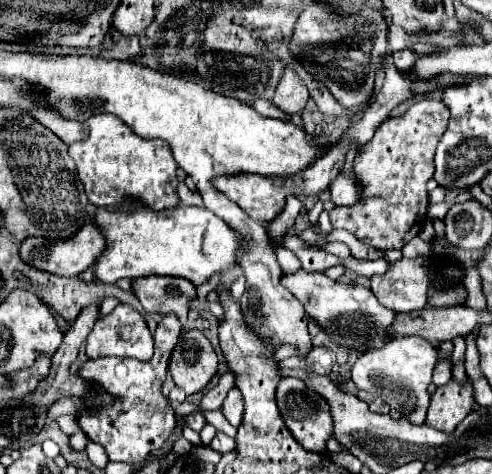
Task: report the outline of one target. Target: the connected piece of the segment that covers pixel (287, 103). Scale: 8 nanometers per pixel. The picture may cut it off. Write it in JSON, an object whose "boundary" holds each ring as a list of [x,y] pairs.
{"boundary":[[[288,68],[282,80],[278,82],[276,94],[272,98],[272,104],[280,108],[284,114],[300,114],[308,102],[308,90],[306,86],[298,80],[298,76]]]}

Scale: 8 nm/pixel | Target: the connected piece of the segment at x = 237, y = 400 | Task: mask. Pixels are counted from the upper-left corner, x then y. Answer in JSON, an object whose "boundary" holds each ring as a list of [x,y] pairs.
{"boundary":[[[234,386],[234,388],[228,392],[228,396],[226,396],[226,400],[224,400],[224,406],[222,406],[224,416],[226,416],[226,420],[228,420],[232,426],[238,426],[238,424],[240,424],[240,420],[242,420],[242,408],[244,408],[244,404],[242,404],[242,394],[240,394],[238,388]]]}

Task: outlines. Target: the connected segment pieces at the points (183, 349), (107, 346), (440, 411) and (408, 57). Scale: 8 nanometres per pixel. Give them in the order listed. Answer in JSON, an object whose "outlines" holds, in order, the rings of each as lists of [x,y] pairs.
{"outlines":[[[[186,330],[170,358],[170,374],[186,396],[200,392],[218,370],[218,358],[200,330]]],[[[118,304],[108,316],[100,316],[86,340],[86,356],[90,360],[102,356],[118,356],[118,358],[136,358],[140,362],[148,362],[152,352],[154,352],[154,338],[146,326],[146,320],[130,304]]],[[[450,380],[446,386],[440,386],[432,398],[426,416],[426,426],[436,428],[444,434],[452,434],[456,426],[468,416],[472,410],[474,394],[470,382],[460,386],[458,382]]],[[[406,48],[396,50],[396,52],[392,52],[392,62],[400,72],[408,72],[416,62],[416,54],[412,50],[406,50]]]]}

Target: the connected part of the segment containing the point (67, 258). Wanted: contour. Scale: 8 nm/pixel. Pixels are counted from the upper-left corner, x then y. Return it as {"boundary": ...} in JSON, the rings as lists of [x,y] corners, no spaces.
{"boundary":[[[86,224],[86,228],[80,228],[78,236],[74,236],[74,240],[52,240],[52,242],[48,242],[48,240],[30,238],[30,240],[24,240],[20,244],[20,256],[26,264],[30,264],[38,270],[46,270],[46,272],[56,274],[56,276],[78,276],[86,268],[94,266],[100,252],[104,252],[104,250],[106,250],[106,240],[104,240],[104,234],[100,232],[100,228],[96,224]]]}

